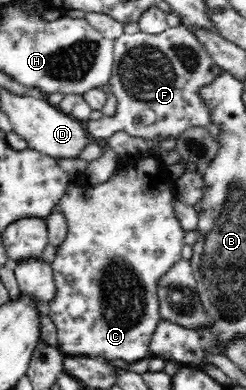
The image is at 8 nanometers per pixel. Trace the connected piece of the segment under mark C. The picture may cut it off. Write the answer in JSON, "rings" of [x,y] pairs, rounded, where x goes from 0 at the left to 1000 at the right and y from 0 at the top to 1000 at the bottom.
{"rings":[[[553,405],[512,408],[512,413],[496,423],[504,444],[492,436],[484,449],[459,449],[439,464],[398,474],[378,474],[378,467],[354,464],[346,444],[293,446],[276,456],[276,485],[236,518],[236,538],[268,556],[276,572],[276,597],[244,631],[228,636],[224,659],[203,672],[228,741],[215,769],[195,774],[195,810],[220,826],[232,844],[236,879],[228,887],[260,910],[394,918],[439,931],[451,923],[496,923],[508,931],[541,933],[541,928],[610,913],[602,897],[618,851],[634,844],[638,828],[659,818],[638,759],[642,723],[650,708],[667,705],[736,662],[736,633],[756,623],[748,618],[756,590],[736,582],[691,526],[695,508],[711,497],[703,464],[687,456],[679,438],[667,436],[667,426],[646,428],[646,438],[659,438],[659,446],[634,449],[581,444],[565,431],[553,431]]]}

